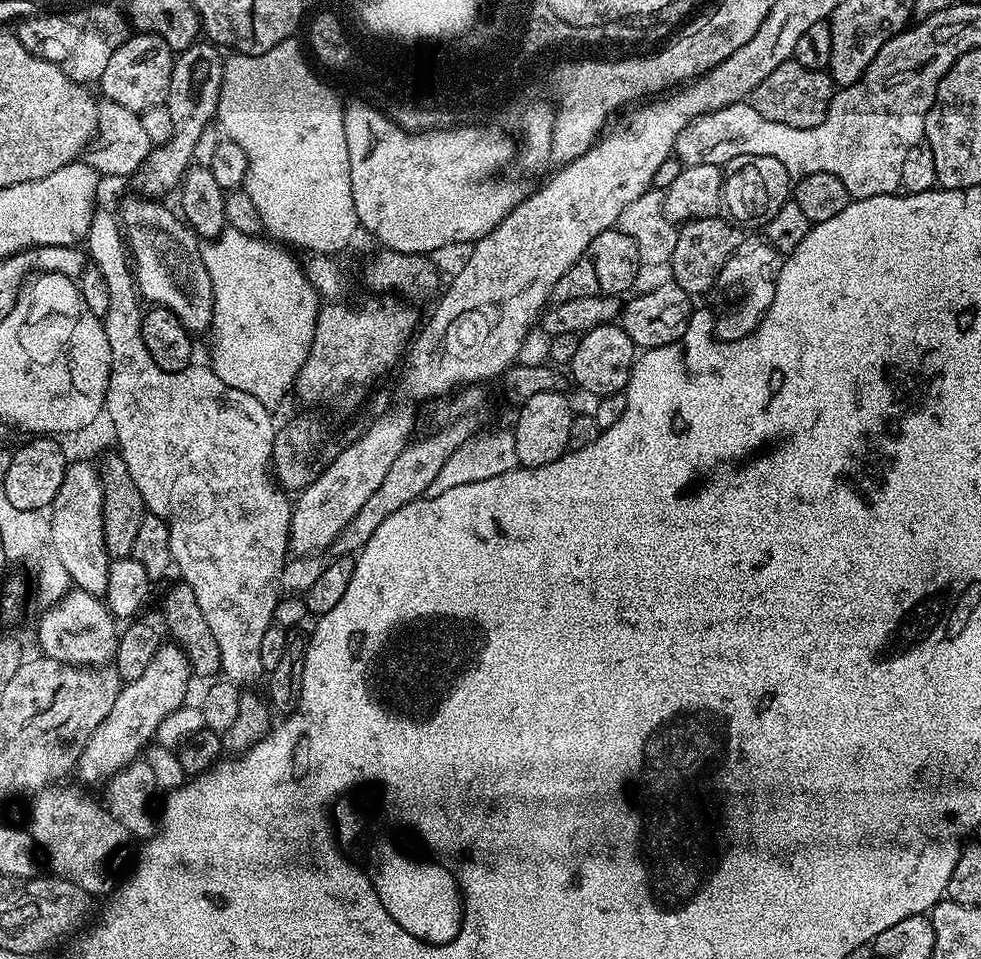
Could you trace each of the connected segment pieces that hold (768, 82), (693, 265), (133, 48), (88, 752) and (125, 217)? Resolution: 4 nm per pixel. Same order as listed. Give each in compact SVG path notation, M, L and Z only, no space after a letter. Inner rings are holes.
M793 58L782 62L778 70L772 71L753 90L750 102L762 118L770 118L770 122L782 122L782 126L795 128L813 128L826 118L828 103L834 95L834 85L827 71L806 70Z
M720 214L698 217L681 223L678 228L678 243L674 245L670 265L671 279L693 298L699 298L703 292L713 291L717 287L717 280L723 268L738 250L741 239L741 229L731 219Z
M152 32L129 35L111 55L106 70L102 71L99 78L98 87L104 91L103 99L112 100L118 106L126 106L126 110L137 114L165 103L170 90L173 59L172 47L161 36L155 36Z
M175 642L161 643L154 658L146 665L144 673L139 678L134 678L134 682L123 685L110 714L90 734L80 759L75 764L75 775L80 775L85 780L85 785L100 786L117 771L136 760L155 737L162 718L184 707L189 699L188 683L191 680L194 680L194 673L183 648Z
M132 198L129 204L118 208L120 227L134 265L136 286L149 305L168 308L189 332L207 333L212 327L214 294L204 265L202 244L187 223L173 212L164 202L152 198Z

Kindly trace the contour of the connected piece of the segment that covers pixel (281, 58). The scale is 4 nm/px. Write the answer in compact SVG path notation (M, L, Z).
M296 38L283 40L278 42L278 46L263 52L260 56L229 55L224 61L224 77L216 107L216 120L222 125L227 139L239 140L242 150L246 150L248 176L244 179L243 187L250 194L258 210L263 231L265 233L268 231L276 240L285 240L296 248L305 248L305 253L308 254L340 254L336 252L342 251L351 242L352 235L358 232L354 194L350 190L350 154L346 150L346 126L344 125L346 108L345 105L340 105L339 98L312 73L311 66L304 61L304 52L300 49L298 41L299 39Z

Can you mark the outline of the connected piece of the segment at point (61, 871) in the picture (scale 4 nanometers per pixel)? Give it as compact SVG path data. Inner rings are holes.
M55 782L41 788L31 798L32 809L28 812L26 827L34 838L37 849L48 859L51 875L68 879L82 891L109 891L108 872L104 867L108 859L130 840L122 823L110 814L99 799L87 796L85 789L67 788L64 782Z

